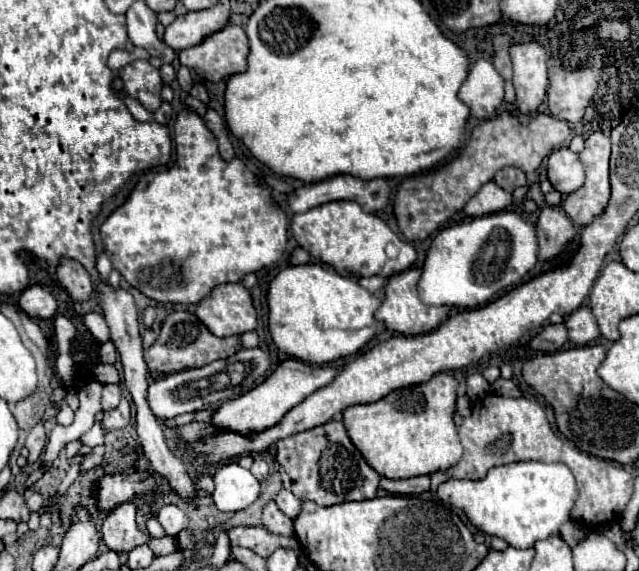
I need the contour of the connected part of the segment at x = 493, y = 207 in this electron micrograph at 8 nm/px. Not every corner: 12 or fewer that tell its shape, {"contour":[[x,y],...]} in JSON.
{"contour":[[494,182],[464,206],[470,218],[486,216],[510,206],[510,194]]}

